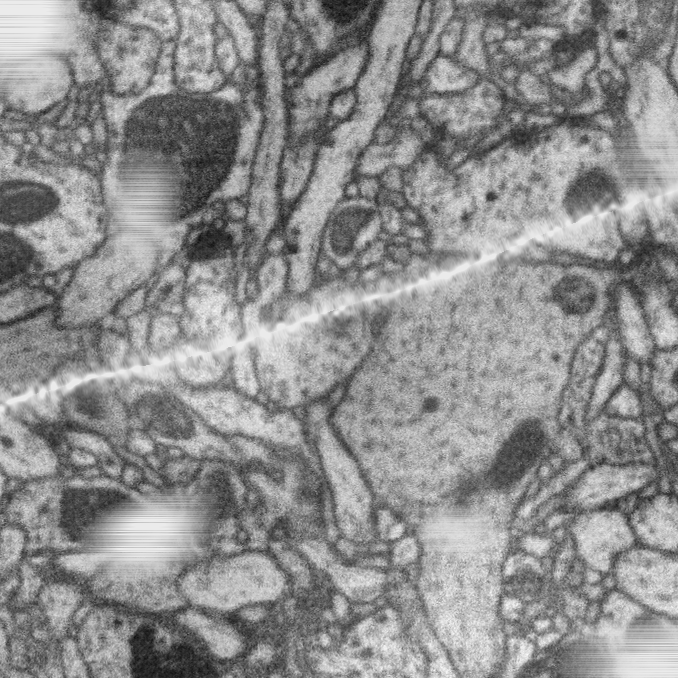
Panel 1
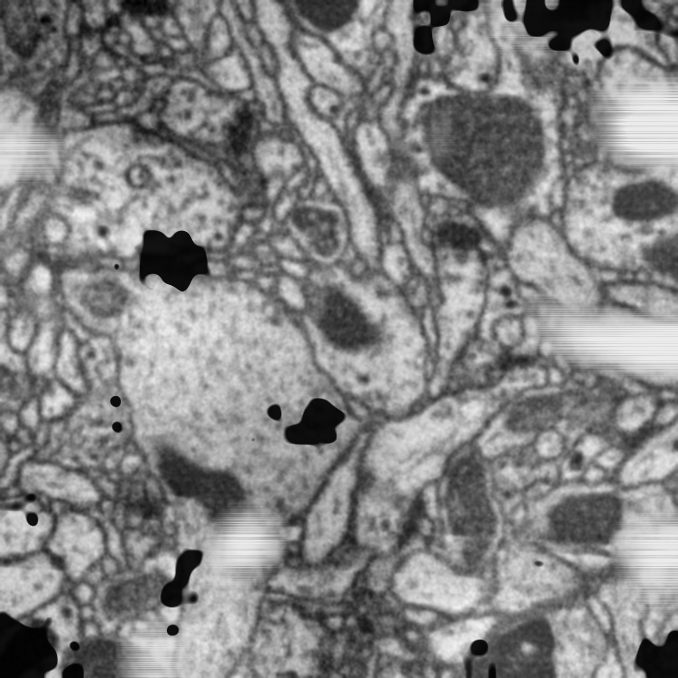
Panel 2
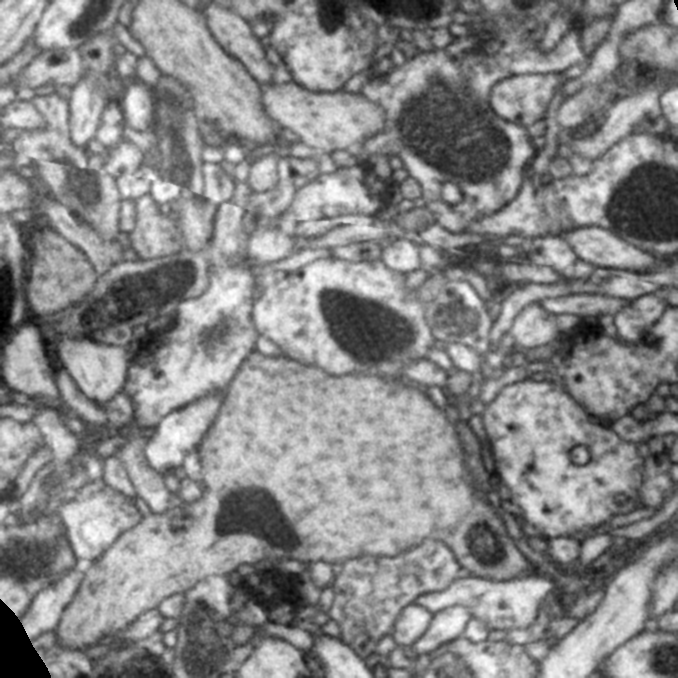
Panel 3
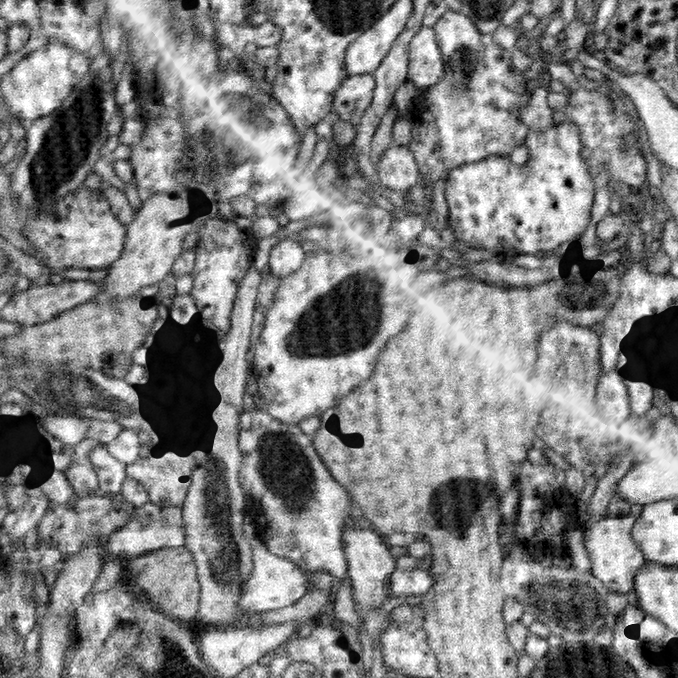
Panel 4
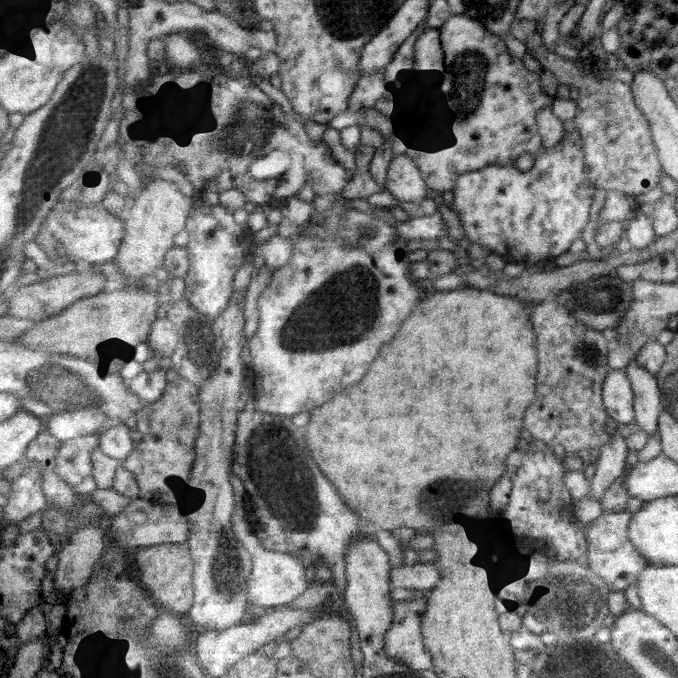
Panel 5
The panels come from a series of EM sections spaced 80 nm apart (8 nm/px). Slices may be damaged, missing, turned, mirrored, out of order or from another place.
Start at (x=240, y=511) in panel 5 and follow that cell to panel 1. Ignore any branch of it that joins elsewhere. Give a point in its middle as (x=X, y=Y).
(x=226, y=585)

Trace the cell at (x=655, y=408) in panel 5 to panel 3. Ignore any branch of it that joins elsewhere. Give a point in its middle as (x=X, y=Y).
(x=448, y=624)

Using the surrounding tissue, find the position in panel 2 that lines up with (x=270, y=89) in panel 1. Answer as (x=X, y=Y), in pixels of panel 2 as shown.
(x=400, y=87)

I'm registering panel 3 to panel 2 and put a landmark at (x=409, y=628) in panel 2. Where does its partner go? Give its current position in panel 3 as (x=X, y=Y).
(x=57, y=396)

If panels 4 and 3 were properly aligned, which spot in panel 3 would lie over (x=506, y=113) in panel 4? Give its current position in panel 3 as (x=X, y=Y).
(x=622, y=408)

